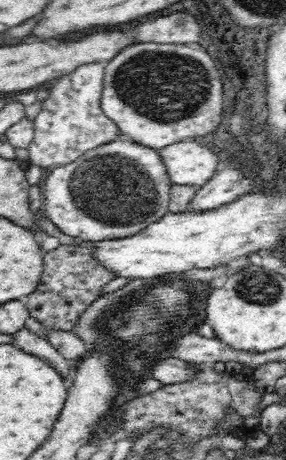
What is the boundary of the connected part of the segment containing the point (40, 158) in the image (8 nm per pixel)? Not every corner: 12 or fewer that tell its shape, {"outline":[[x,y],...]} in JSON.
{"outline":[[105,64],[59,77],[33,120],[32,164],[65,166],[123,138]]}

